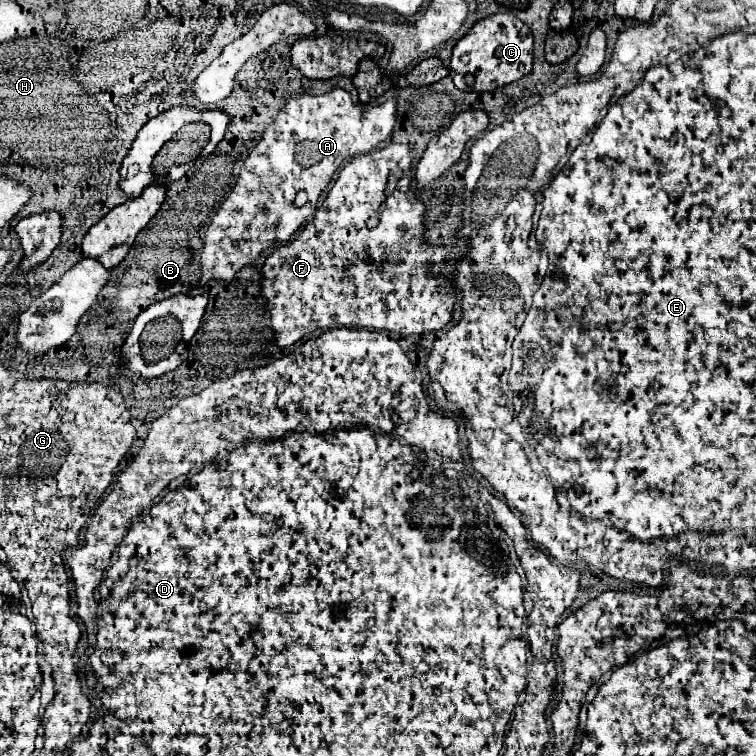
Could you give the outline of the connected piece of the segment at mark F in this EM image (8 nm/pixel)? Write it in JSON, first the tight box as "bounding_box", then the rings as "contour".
{"bounding_box":[260,144,456,350],"contour":[[[390,144],[386,148],[356,156],[342,168],[324,204],[316,210],[312,222],[298,232],[298,238],[278,246],[274,254],[268,256],[262,268],[264,276],[260,294],[266,298],[266,306],[272,316],[274,342],[280,350],[302,340],[306,334],[326,328],[376,328],[410,336],[436,332],[452,320],[456,298],[452,300],[450,296],[448,300],[448,284],[444,284],[446,278],[434,278],[432,270],[436,264],[448,260],[454,246],[430,246],[426,242],[424,204],[420,204],[418,194],[412,190],[412,162],[414,154],[406,144]]]}

